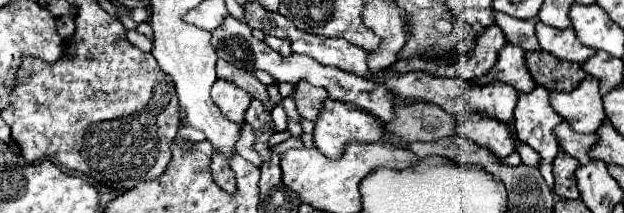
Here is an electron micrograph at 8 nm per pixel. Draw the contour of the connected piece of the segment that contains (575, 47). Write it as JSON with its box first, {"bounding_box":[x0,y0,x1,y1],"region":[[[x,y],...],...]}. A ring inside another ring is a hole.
{"bounding_box":[537,23,595,63],"region":[[[539,23],[537,39],[539,39],[543,51],[549,51],[551,55],[565,59],[565,61],[583,63],[591,55],[595,55],[595,49],[579,43],[573,29],[555,29],[555,27],[547,27],[545,23]]]}

